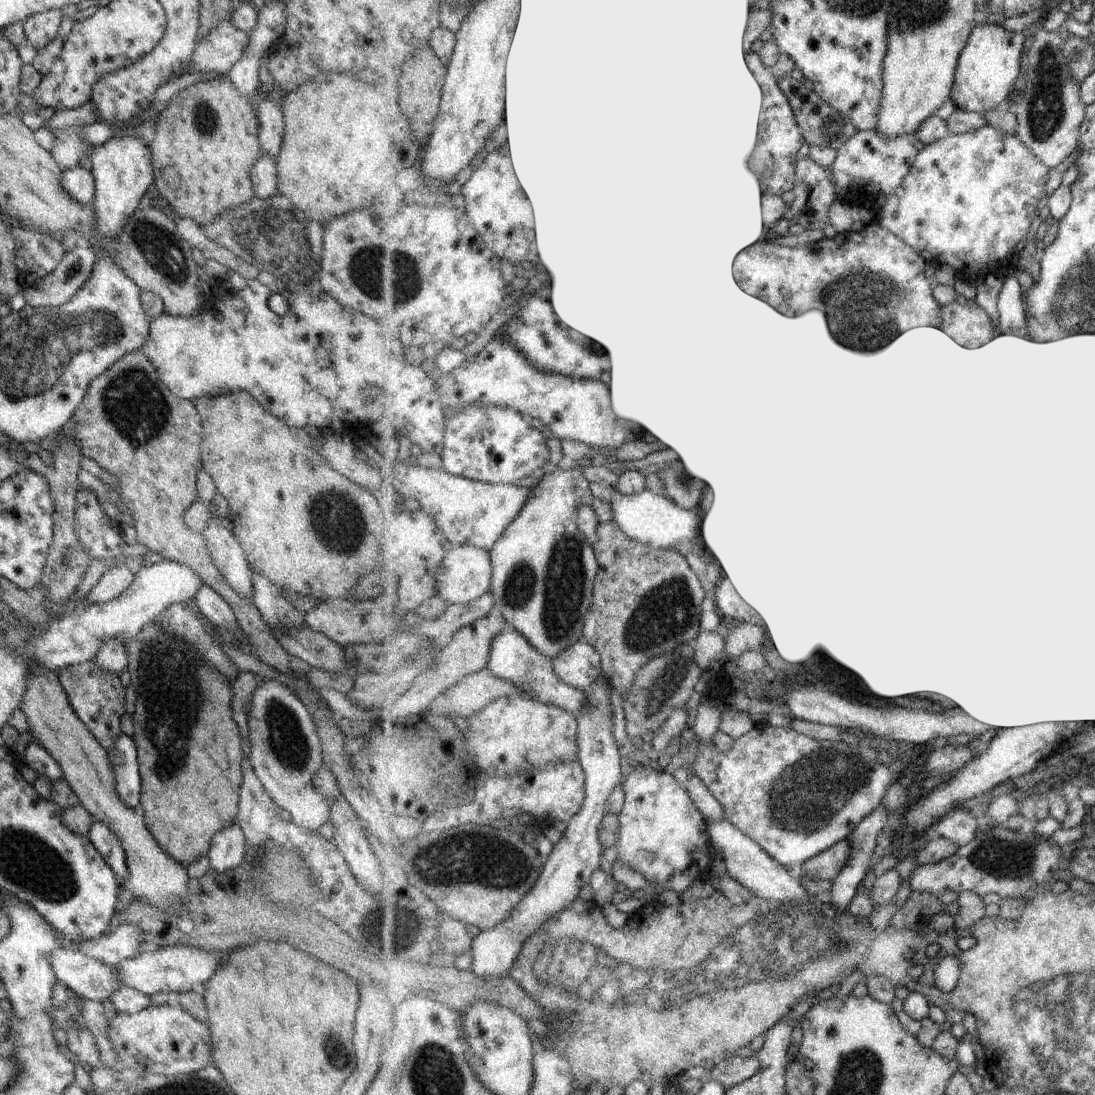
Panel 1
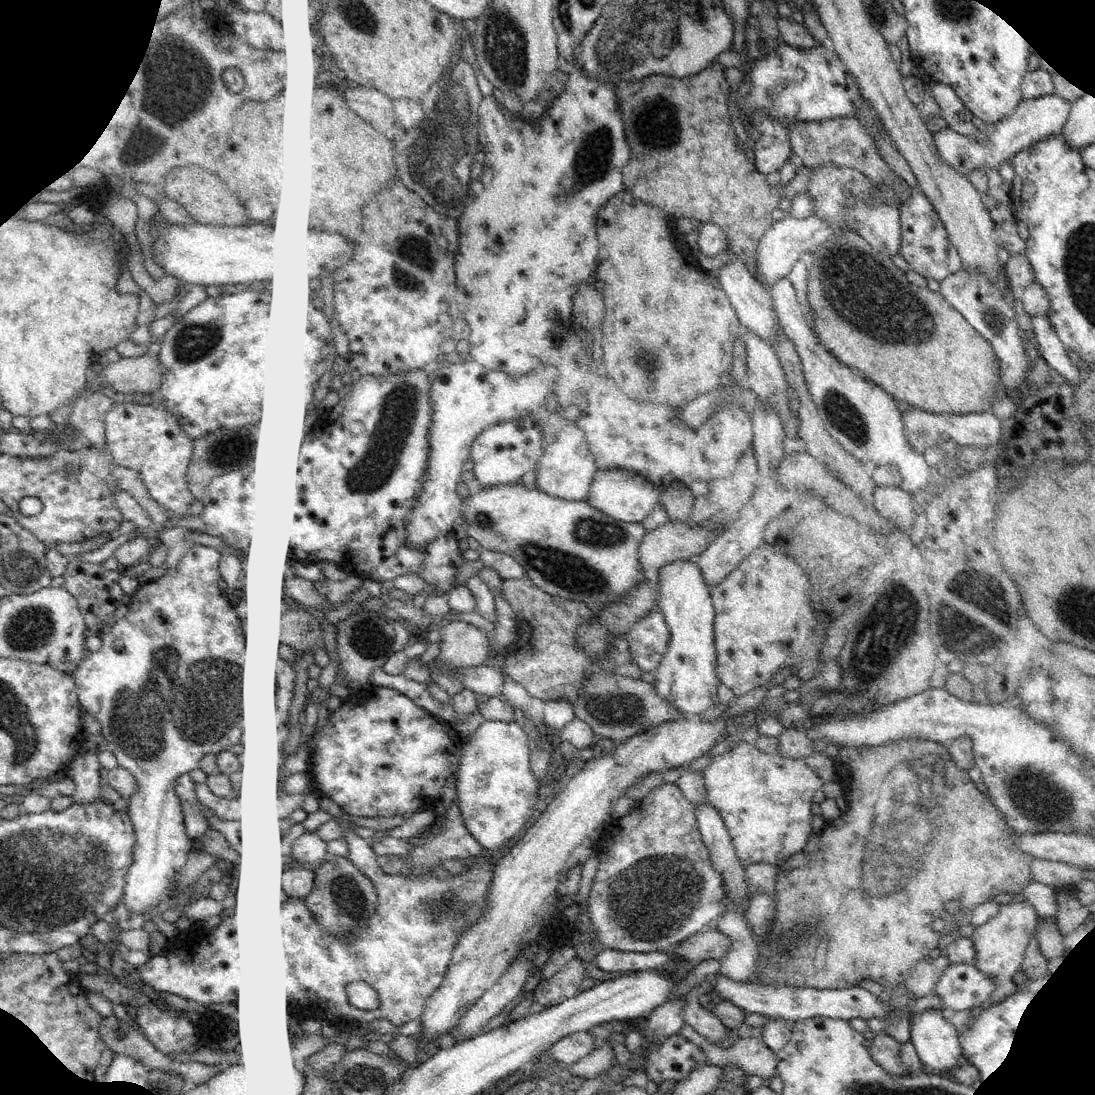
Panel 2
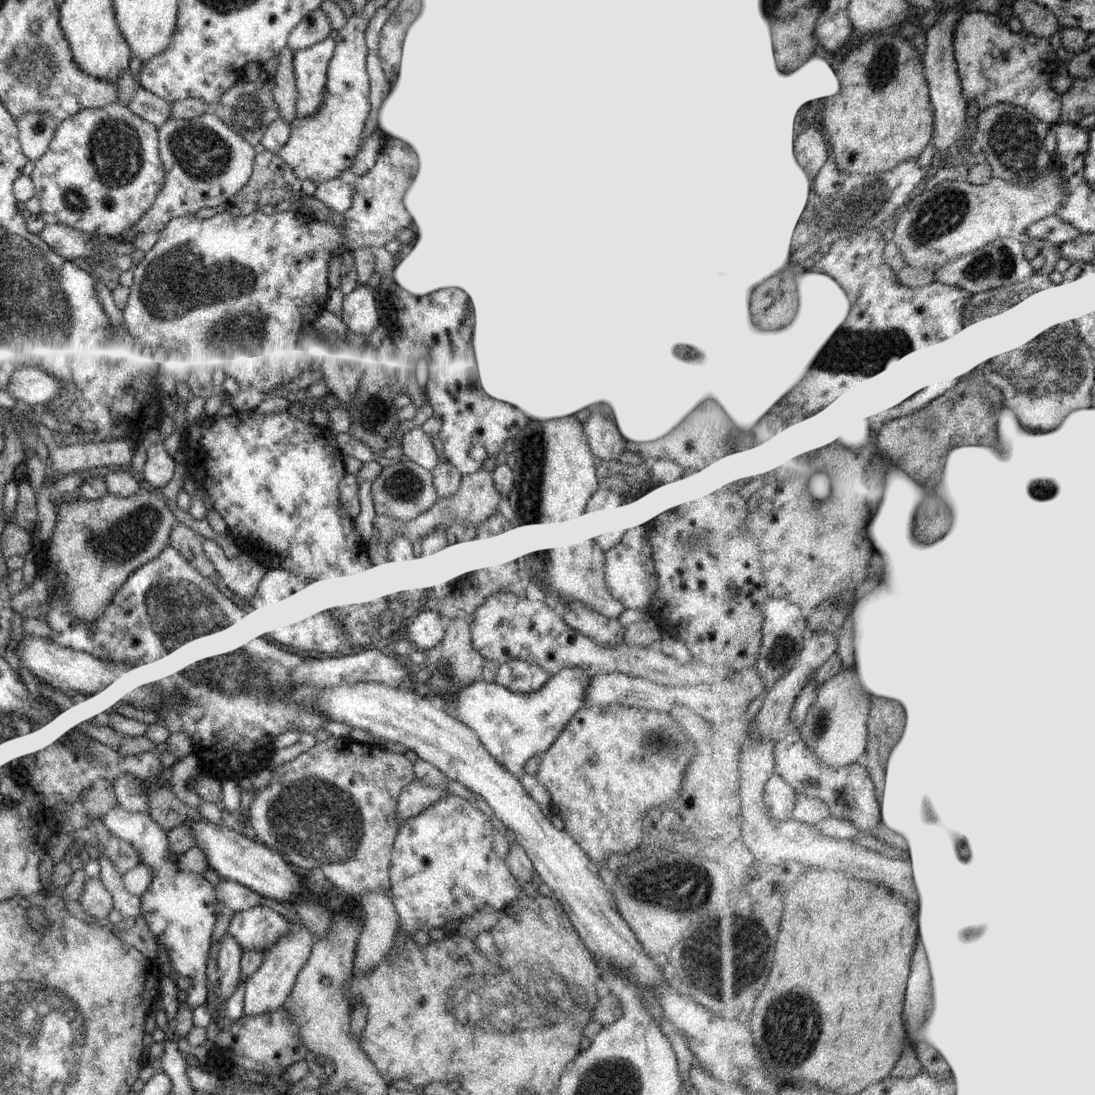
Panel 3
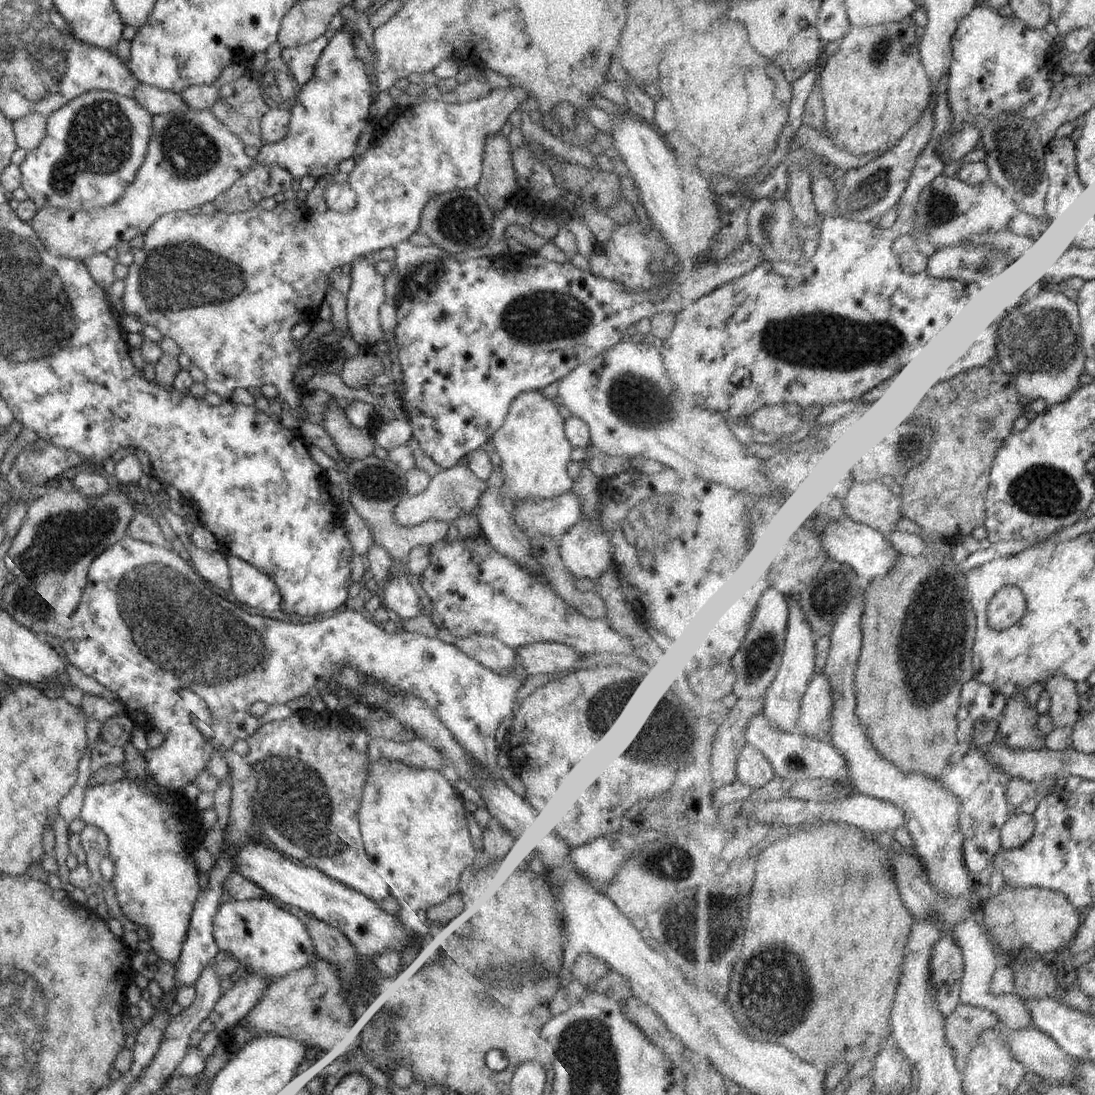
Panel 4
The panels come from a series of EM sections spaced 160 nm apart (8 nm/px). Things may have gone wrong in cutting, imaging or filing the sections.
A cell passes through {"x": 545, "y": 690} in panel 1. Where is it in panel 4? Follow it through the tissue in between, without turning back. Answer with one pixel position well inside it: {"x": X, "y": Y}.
{"x": 147, "y": 626}

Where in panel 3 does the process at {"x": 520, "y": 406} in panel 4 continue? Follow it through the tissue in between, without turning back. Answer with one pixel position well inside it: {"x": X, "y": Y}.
{"x": 554, "y": 476}

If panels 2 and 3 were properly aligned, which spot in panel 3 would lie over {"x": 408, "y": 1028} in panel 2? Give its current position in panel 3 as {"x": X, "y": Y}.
{"x": 58, "y": 652}

